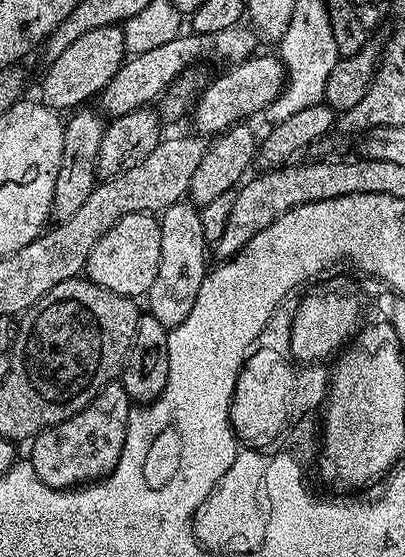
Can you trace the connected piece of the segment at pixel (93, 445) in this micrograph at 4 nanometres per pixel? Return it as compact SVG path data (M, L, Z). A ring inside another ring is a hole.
M119 382L105 385L101 393L83 410L79 410L71 418L59 422L54 428L49 428L33 437L31 441L33 453L28 453L27 459L32 464L37 477L43 482L47 482L47 486L68 490L92 484L94 480L110 476L119 462L119 454L123 454L123 442L127 438L127 422L130 411L131 401L124 386Z

